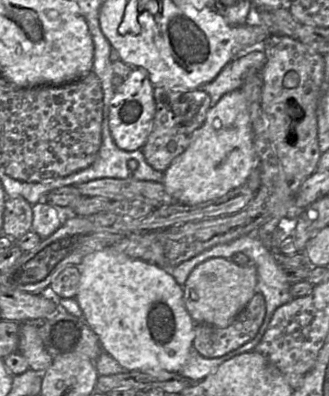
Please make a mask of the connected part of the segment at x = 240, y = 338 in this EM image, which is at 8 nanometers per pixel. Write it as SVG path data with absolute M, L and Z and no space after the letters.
M256 293L229 326L219 328L196 323L193 347L203 357L221 357L251 341L257 335L265 313L265 299Z

